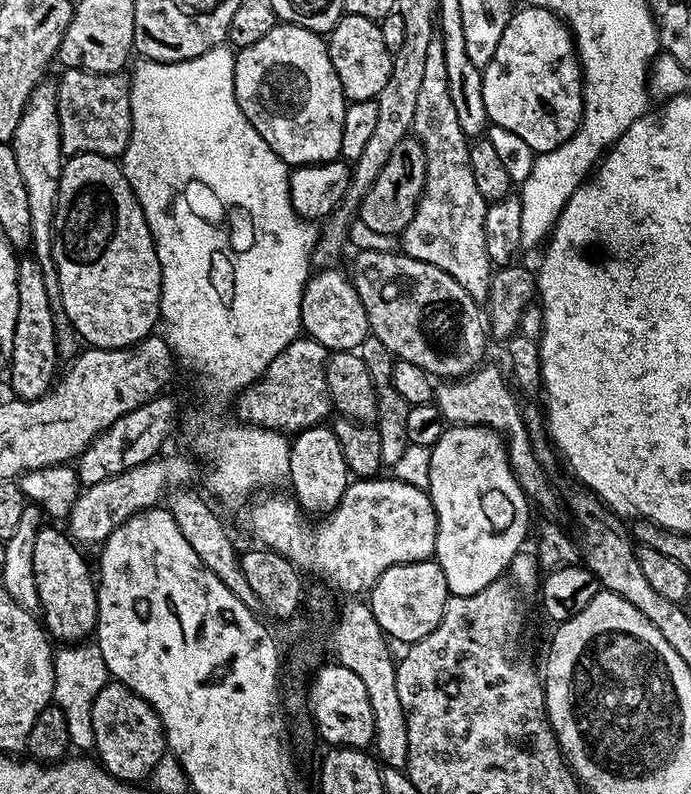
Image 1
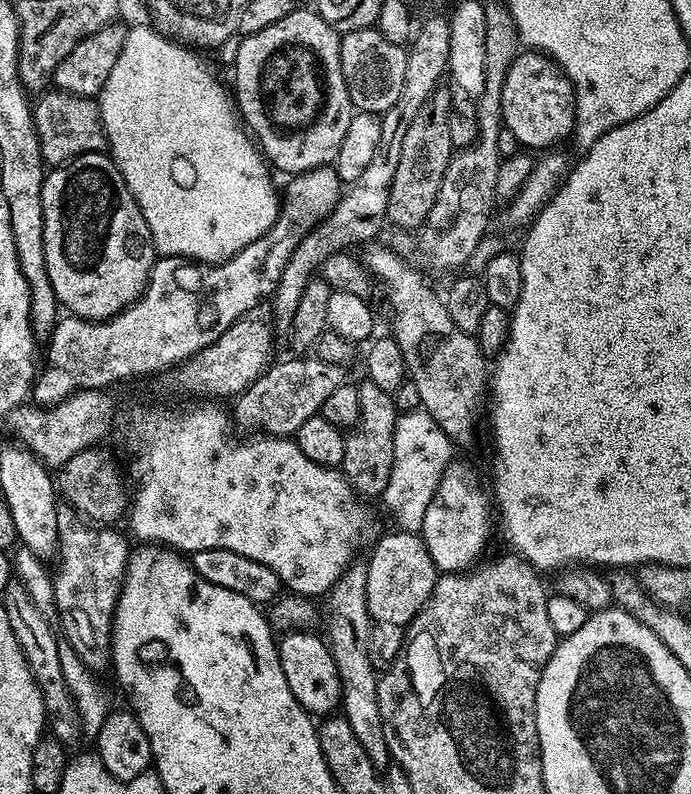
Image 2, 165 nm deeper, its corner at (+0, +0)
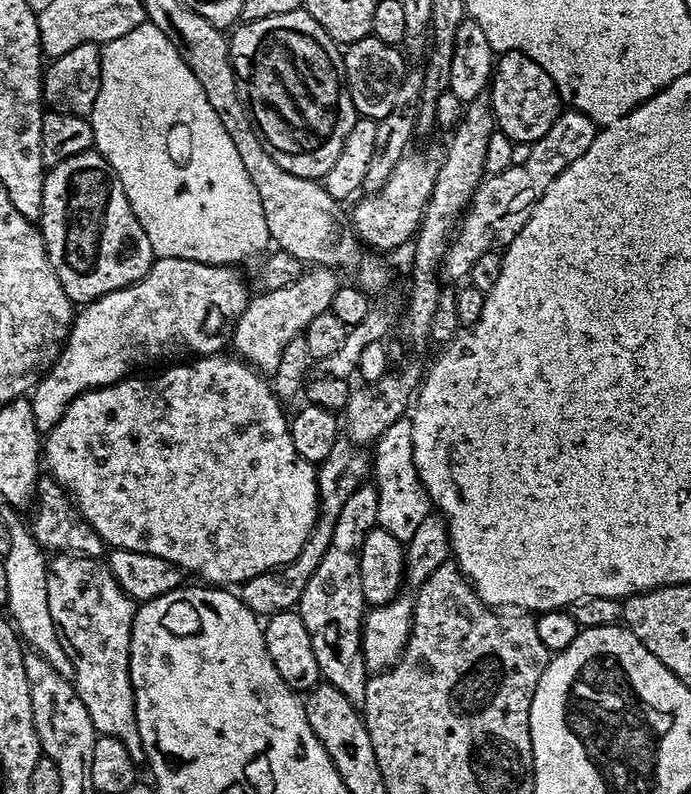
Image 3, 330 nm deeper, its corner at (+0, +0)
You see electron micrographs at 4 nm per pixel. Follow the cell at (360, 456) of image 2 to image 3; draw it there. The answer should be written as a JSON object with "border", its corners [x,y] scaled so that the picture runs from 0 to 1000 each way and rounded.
{"border":[[[489,552],[479,564],[478,572],[460,589],[460,613],[463,617],[463,642],[457,649],[454,662],[449,668],[444,683],[437,688],[431,703],[410,717],[412,730],[388,730],[394,728],[366,727],[346,737],[344,749],[356,762],[372,773],[388,773],[395,768],[417,768],[434,754],[440,734],[460,718],[460,708],[466,708],[466,698],[472,698],[472,688],[478,688],[478,676],[483,674],[483,662],[489,659],[489,642],[501,634],[501,627],[512,622],[521,611],[534,603],[540,593],[540,576],[531,563],[518,560],[505,552]]]}

